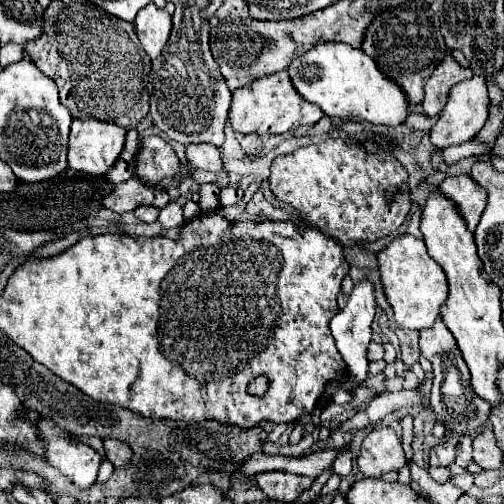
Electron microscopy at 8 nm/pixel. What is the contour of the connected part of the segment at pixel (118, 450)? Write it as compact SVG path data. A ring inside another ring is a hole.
M105 437L105 439L103 439L103 449L105 449L107 459L109 459L115 467L125 467L125 465L131 461L131 449L129 449L125 443L121 443L121 441L115 441L115 439Z

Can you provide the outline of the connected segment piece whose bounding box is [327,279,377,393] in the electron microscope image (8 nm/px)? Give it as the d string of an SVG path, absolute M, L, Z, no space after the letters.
M363 279L359 283L355 283L355 289L353 293L349 295L349 301L345 305L345 309L341 309L333 319L331 319L331 331L333 331L333 337L335 337L335 343L337 343L337 349L343 357L343 361L347 363L347 369L349 369L349 379L343 379L339 383L331 383L331 387L327 387L327 393L333 393L337 389L345 389L345 391L351 391L353 385L357 383L363 383L367 379L367 345L371 341L371 323L373 323L373 317L375 317L375 309L377 309L377 303L375 303L375 289L373 289L373 283Z

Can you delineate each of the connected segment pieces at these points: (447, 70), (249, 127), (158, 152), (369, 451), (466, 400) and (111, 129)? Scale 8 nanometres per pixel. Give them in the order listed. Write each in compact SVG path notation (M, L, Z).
M451 53L445 55L445 59L437 65L435 73L429 77L429 81L425 83L425 97L423 97L423 103L421 107L425 109L425 113L429 117L435 117L441 113L441 109L445 107L445 101L447 101L447 95L449 95L449 89L459 83L459 81L465 81L473 75L471 69L465 69L461 67L453 57Z
M287 73L267 75L265 79L255 79L247 87L233 91L231 107L229 107L229 121L237 133L259 133L259 135L277 135L287 133L299 125L315 125L323 117L323 111L311 103L307 103L301 95L297 95L295 87L287 79Z
M147 137L141 141L135 169L145 183L161 183L165 177L177 175L181 163L167 141L161 137Z
M391 427L373 429L365 437L357 459L359 471L365 477L381 477L387 471L399 471L405 463L401 441Z
M441 317L435 321L433 327L421 331L419 349L421 349L421 355L425 359L429 359L433 365L435 379L433 379L433 391L431 391L431 407L433 407L437 419L449 429L449 435L475 437L487 423L487 419L491 415L491 405L487 401L483 401L479 395L475 395L475 391L471 389L467 363L463 361L461 351L455 343L455 337L445 327Z
M95 119L73 121L69 135L69 167L87 175L105 175L119 159L127 129Z

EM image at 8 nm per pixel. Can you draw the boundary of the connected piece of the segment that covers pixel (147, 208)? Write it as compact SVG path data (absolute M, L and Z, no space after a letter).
M143 205L143 207L137 207L135 209L135 215L143 223L153 223L159 217L159 209L157 207L151 207L151 205Z

